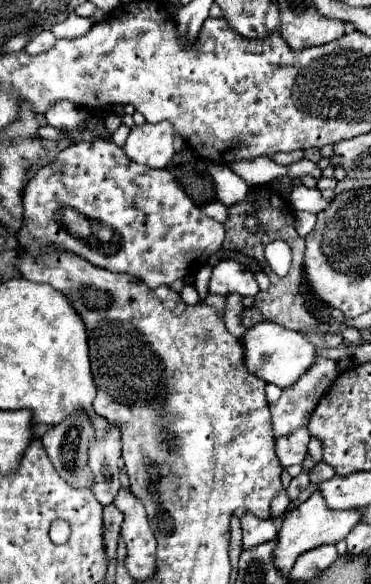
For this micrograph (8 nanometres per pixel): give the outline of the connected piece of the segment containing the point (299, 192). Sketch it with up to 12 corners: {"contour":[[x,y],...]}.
{"contour":[[316,187],[292,189],[290,205],[300,211],[320,213],[330,199]]}

